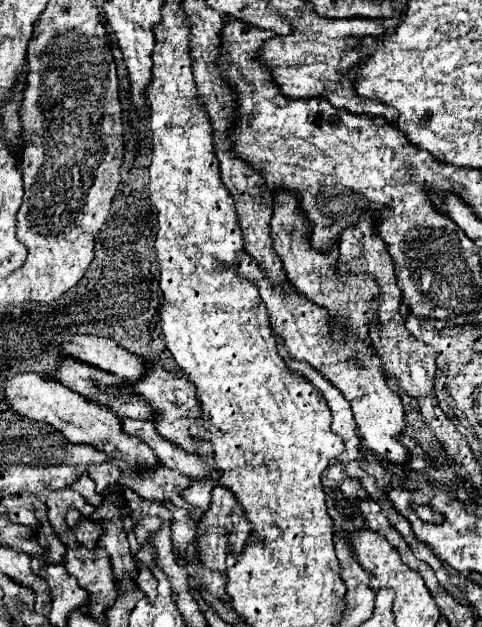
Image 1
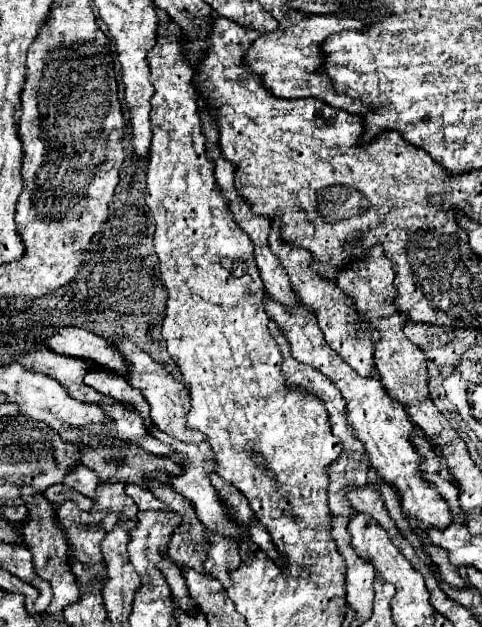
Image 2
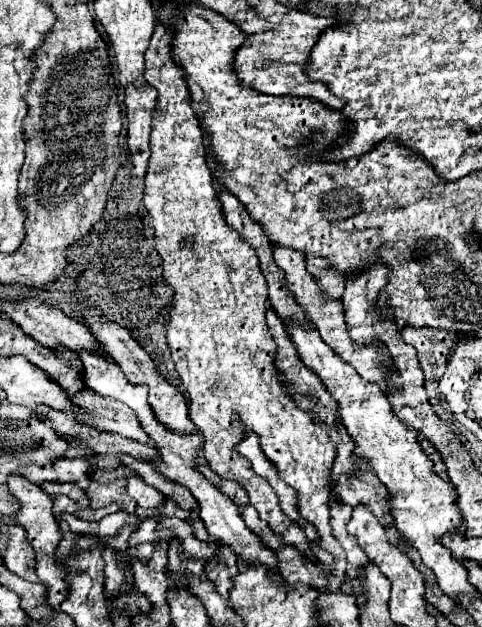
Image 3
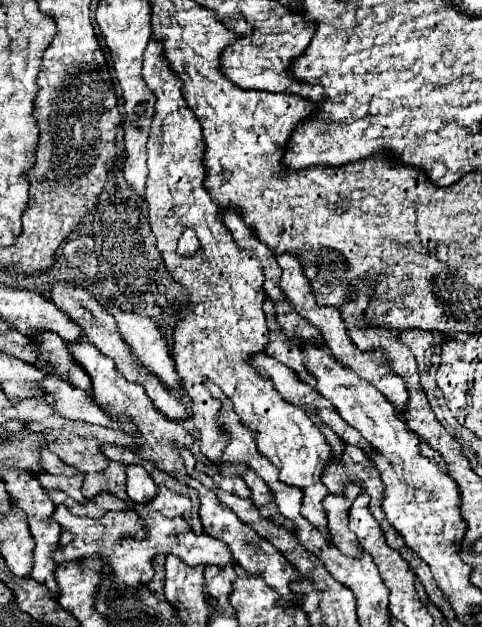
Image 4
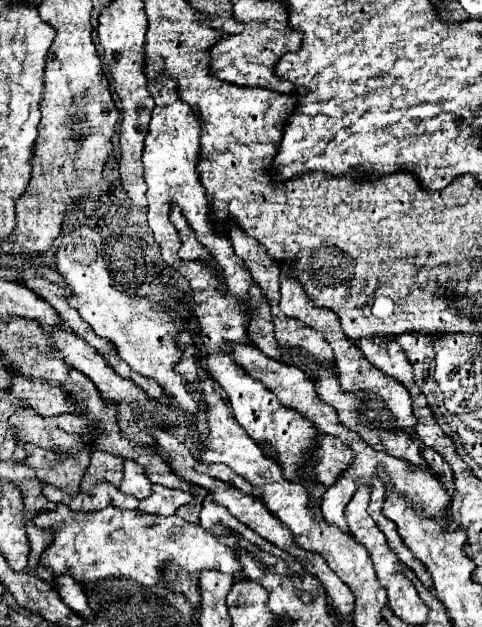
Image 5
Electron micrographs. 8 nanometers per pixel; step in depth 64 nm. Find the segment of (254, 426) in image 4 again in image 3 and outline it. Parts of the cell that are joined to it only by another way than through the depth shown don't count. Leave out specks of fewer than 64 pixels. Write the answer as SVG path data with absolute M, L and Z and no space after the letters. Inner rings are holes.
M156 28L144 56L144 78L158 90L150 134L152 156L144 180L144 204L154 220L154 240L162 258L164 278L176 290L166 340L176 372L190 396L188 416L204 436L202 452L210 468L220 478L240 482L260 518L266 520L268 526L286 540L286 544L294 544L302 554L314 558L308 548L306 534L280 510L276 492L270 484L252 470L246 458L234 454L234 444L242 440L244 430L258 434L260 448L266 458L278 468L280 478L298 492L300 516L316 526L320 544L334 554L336 574L332 576L328 568L324 568L324 572L330 578L330 590L338 590L344 582L346 554L332 536L328 524L330 470L336 450L328 438L328 430L324 426L316 426L310 412L300 410L278 384L278 372L274 366L276 344L266 326L268 298L258 256L254 248L244 244L224 220L222 204L216 196L212 174L206 164L202 128L190 108L184 72L170 58L170 42L172 34ZM188 236L194 238L194 244L180 246ZM232 412L240 416L242 424L232 424Z

